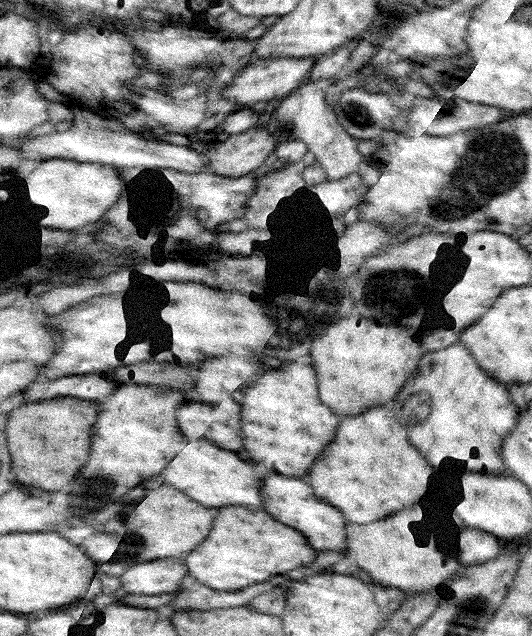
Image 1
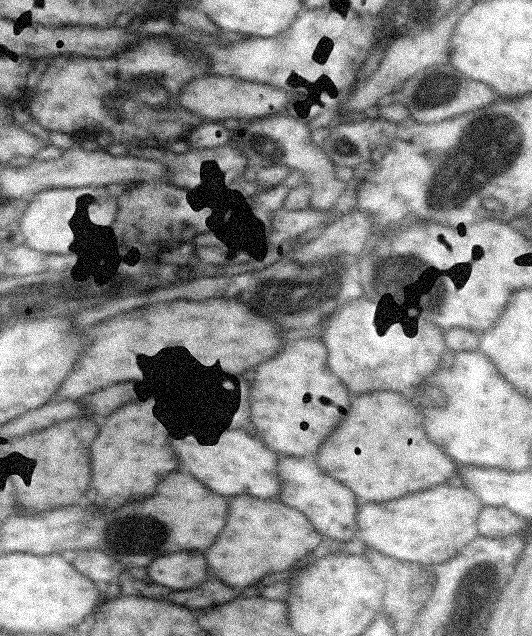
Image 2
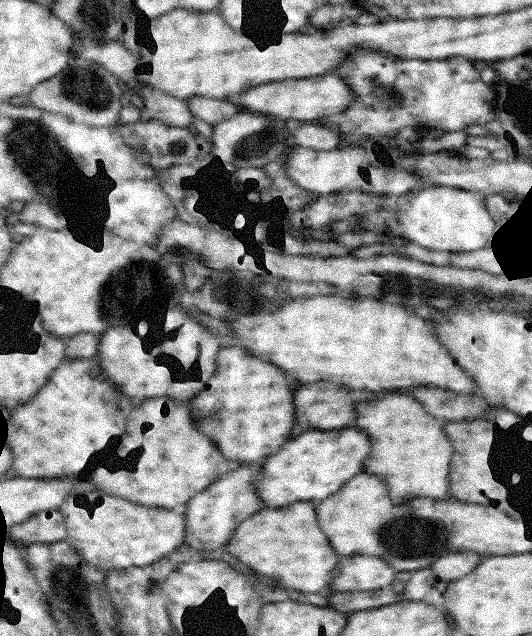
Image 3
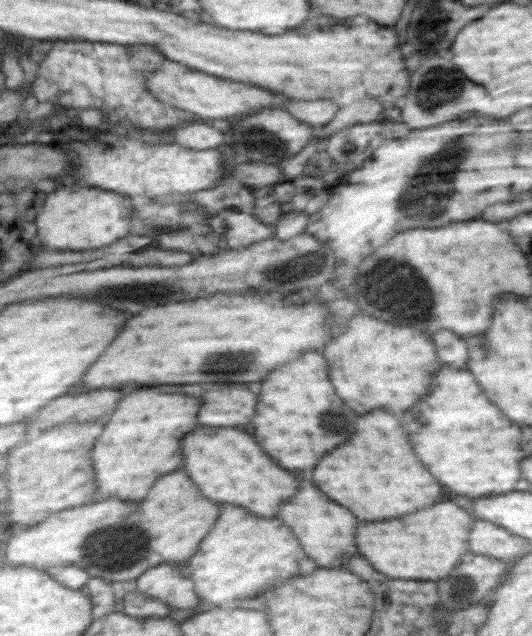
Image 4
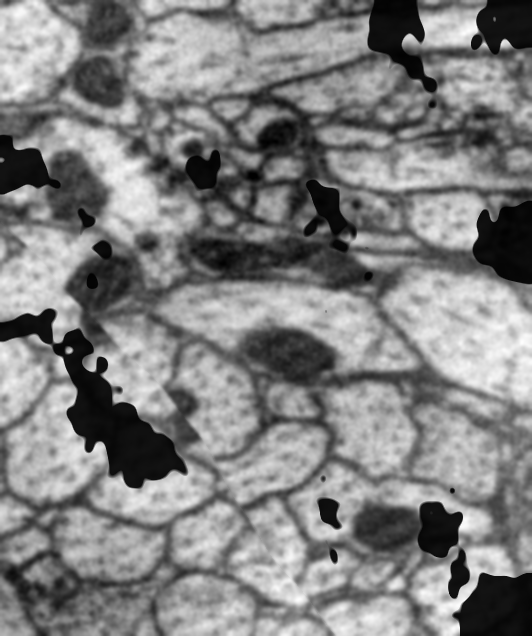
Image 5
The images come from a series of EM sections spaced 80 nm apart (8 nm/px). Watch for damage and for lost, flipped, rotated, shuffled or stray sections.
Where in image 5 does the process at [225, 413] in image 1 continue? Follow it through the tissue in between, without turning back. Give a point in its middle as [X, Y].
[288, 402]

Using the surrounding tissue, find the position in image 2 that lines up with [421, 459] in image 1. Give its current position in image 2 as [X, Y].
[439, 445]

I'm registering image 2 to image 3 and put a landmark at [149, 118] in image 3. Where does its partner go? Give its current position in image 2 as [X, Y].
[367, 120]

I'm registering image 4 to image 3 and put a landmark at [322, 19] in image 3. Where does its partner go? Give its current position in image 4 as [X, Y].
[196, 12]

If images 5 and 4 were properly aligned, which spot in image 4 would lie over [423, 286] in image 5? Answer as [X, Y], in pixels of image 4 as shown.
[86, 302]

